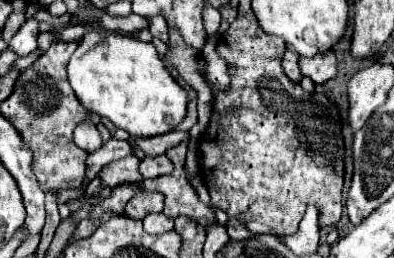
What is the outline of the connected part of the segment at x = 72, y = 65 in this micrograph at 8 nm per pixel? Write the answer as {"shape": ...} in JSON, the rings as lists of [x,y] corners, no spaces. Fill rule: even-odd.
{"shape":[[[94,29],[88,31],[78,49],[72,53],[68,63],[68,81],[80,99],[80,103],[86,107],[86,111],[96,113],[100,117],[108,117],[116,127],[128,131],[134,137],[154,137],[172,131],[186,115],[186,91],[174,81],[174,77],[168,73],[164,61],[158,57],[158,51],[152,43],[144,43],[132,35],[122,35],[116,31],[104,31]]]}

